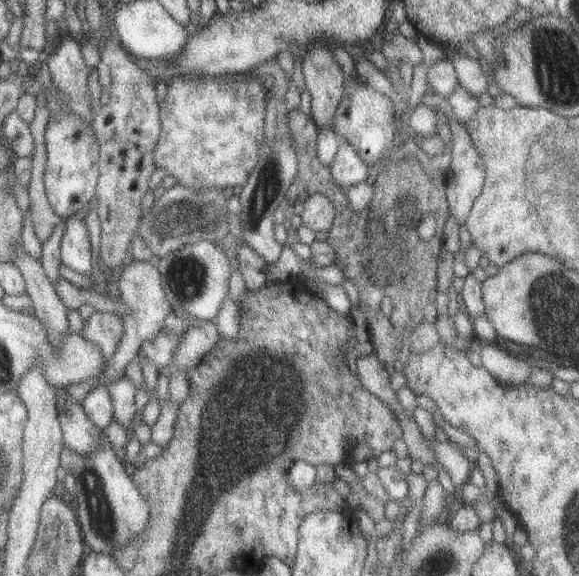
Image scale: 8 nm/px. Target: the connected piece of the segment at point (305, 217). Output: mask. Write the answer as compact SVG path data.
M311 194L304 203L299 215L302 225L314 233L327 232L334 217L331 201L321 194Z

